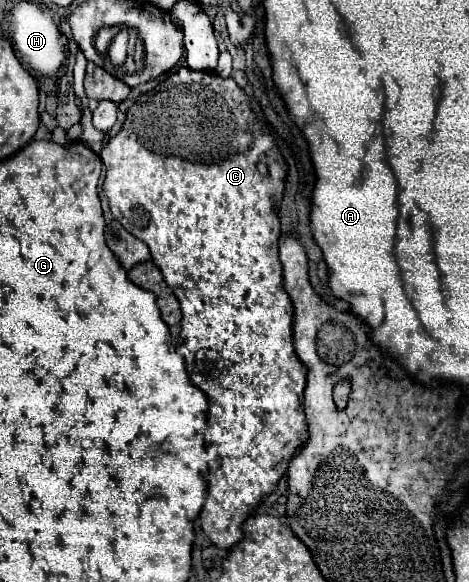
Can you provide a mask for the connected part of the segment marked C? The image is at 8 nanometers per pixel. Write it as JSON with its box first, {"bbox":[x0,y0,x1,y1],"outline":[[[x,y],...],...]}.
{"bbox":[101,67,309,549],"outline":[[[181,67],[181,69],[179,69],[177,73],[173,73],[167,81],[163,81],[163,83],[161,83],[159,87],[155,87],[153,91],[141,95],[141,97],[137,99],[137,103],[133,103],[133,105],[129,107],[123,129],[117,133],[117,137],[113,137],[113,139],[107,143],[107,145],[103,147],[103,151],[101,151],[101,161],[103,161],[103,165],[107,167],[105,181],[103,181],[103,193],[105,193],[107,201],[109,201],[111,213],[115,215],[115,219],[117,219],[127,231],[131,231],[131,235],[135,235],[137,239],[143,239],[143,241],[147,243],[147,247],[149,247],[149,251],[151,251],[153,263],[161,269],[161,273],[163,273],[167,285],[173,289],[173,293],[177,295],[177,299],[179,299],[179,303],[181,303],[183,319],[181,319],[181,333],[179,333],[177,353],[185,359],[185,367],[187,367],[187,373],[189,373],[193,385],[197,385],[197,387],[207,395],[207,407],[205,407],[205,413],[207,413],[207,425],[205,425],[205,427],[207,427],[207,435],[205,435],[205,443],[207,443],[207,455],[209,455],[209,475],[207,475],[209,491],[207,491],[205,507],[203,507],[203,511],[201,511],[201,527],[203,527],[203,531],[209,535],[209,539],[211,539],[217,547],[221,547],[221,549],[231,549],[235,543],[239,543],[239,539],[243,539],[243,521],[253,513],[253,509],[261,503],[261,499],[273,491],[273,487],[279,483],[279,465],[289,463],[289,459],[297,453],[297,449],[307,441],[307,435],[309,435],[309,431],[307,431],[307,421],[305,421],[305,411],[303,411],[303,389],[305,389],[307,367],[301,363],[301,359],[297,357],[297,353],[295,353],[295,349],[293,349],[293,303],[291,303],[291,299],[289,299],[289,293],[287,293],[285,287],[283,287],[283,271],[281,271],[281,263],[279,263],[279,253],[275,251],[275,241],[279,241],[279,235],[281,235],[281,223],[279,223],[279,215],[277,215],[273,197],[283,195],[285,167],[283,167],[281,163],[277,163],[277,161],[269,161],[269,171],[267,171],[267,173],[261,173],[261,171],[257,169],[257,151],[255,151],[257,147],[255,147],[255,145],[253,145],[253,149],[249,149],[249,151],[245,151],[245,153],[235,153],[235,151],[233,151],[233,149],[235,149],[235,135],[237,135],[239,129],[241,129],[241,131],[251,131],[251,133],[253,133],[255,121],[253,121],[253,125],[251,125],[251,123],[247,125],[247,117],[255,117],[255,115],[253,115],[253,111],[251,111],[251,107],[249,107],[249,101],[247,101],[245,91],[243,91],[233,79],[221,79],[221,77],[217,77],[213,71],[193,71],[193,69],[189,69],[189,67]]]}

